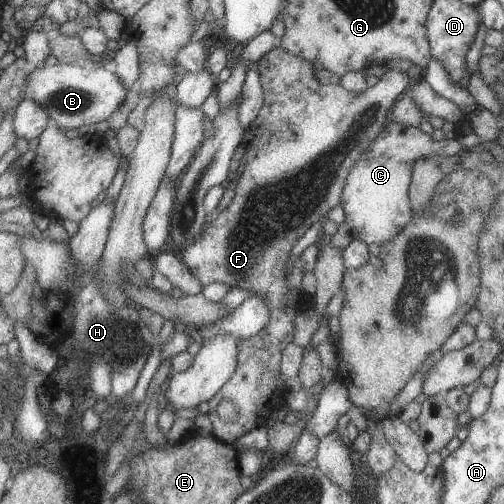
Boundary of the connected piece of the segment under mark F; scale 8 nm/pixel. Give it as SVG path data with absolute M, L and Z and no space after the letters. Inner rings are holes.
M281 46L273 47L256 62L260 83L264 94L264 104L251 122L251 142L244 150L244 162L230 179L235 194L229 205L207 219L201 235L188 246L178 251L183 265L197 278L201 287L210 283L222 283L229 289L239 286L250 292L250 296L260 295L267 302L269 317L267 325L259 333L247 339L236 340L237 365L228 382L208 401L211 434L220 442L232 445L252 429L264 425L272 411L282 408L287 395L280 374L280 357L283 348L292 342L293 320L297 317L294 299L301 290L289 292L283 266L289 251L312 224L326 217L328 212L339 205L345 178L355 165L359 154L383 131L389 122L389 113L399 97L411 86L407 74L399 72L393 65L378 82L362 94L355 95L345 91L339 84L323 85L314 78L313 66L297 56L287 53ZM226 399L237 408L237 418L229 423L223 422L215 413L215 406Z

